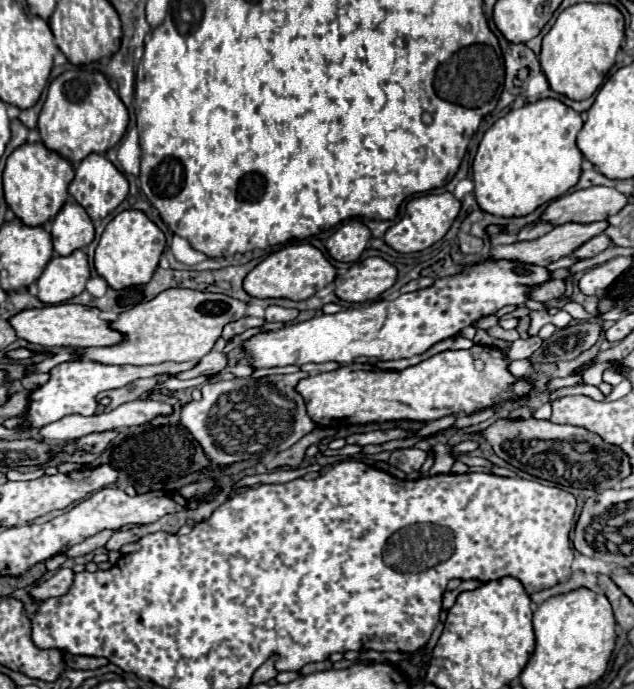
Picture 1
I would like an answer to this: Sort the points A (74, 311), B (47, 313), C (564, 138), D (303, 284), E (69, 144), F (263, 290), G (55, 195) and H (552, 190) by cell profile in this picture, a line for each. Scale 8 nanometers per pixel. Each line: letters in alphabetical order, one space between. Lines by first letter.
A B
C H
D F
E
G

